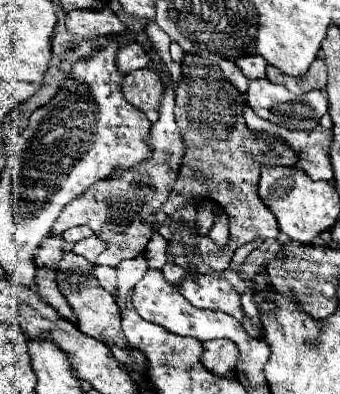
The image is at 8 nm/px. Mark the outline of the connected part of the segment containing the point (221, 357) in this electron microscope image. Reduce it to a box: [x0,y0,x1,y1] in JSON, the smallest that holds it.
[201,340,237,378]

